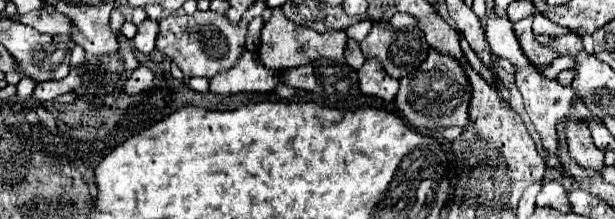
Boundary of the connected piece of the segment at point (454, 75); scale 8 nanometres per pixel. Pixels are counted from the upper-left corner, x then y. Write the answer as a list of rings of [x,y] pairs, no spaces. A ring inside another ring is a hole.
[[[429,49],[429,55],[421,67],[401,79],[395,105],[401,117],[405,115],[407,123],[413,127],[465,127],[469,123],[469,95],[469,79],[465,69],[461,69],[461,63],[451,55],[441,55],[437,49]]]

